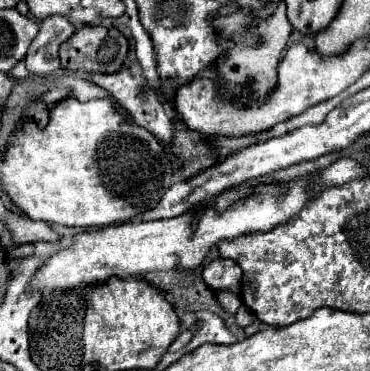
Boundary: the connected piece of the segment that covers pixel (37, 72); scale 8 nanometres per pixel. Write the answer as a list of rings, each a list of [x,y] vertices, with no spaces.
[[[47,16],[39,24],[39,34],[29,46],[25,66],[33,76],[47,76],[59,70],[59,44],[75,32],[75,26],[65,16]]]

